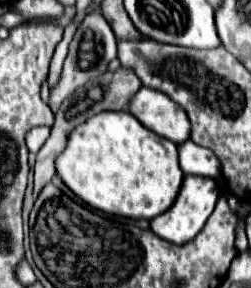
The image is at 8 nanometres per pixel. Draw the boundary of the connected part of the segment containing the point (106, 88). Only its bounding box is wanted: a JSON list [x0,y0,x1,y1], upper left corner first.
[35,68,139,196]

